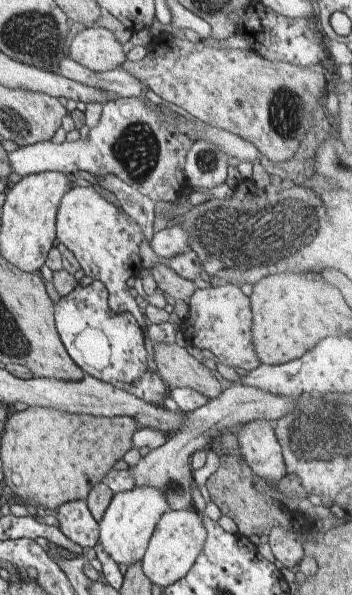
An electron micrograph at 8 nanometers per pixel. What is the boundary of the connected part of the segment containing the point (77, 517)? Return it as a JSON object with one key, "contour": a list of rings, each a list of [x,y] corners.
{"contour":[[[86,500],[69,501],[53,513],[59,521],[59,530],[79,546],[94,548],[99,540],[99,524],[87,506]]]}

